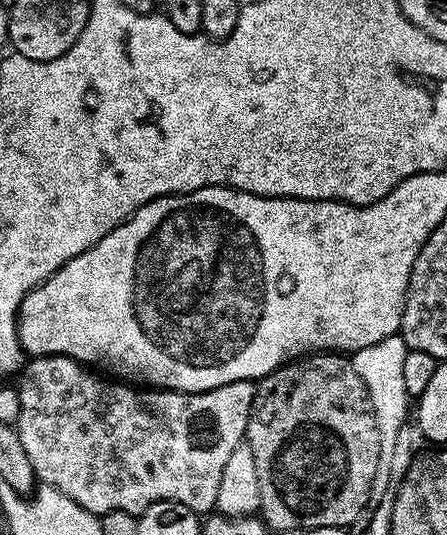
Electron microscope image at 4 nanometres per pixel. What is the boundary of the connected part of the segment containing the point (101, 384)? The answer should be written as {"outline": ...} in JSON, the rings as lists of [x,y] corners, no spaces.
{"outline":[[[40,354],[32,357],[30,361],[22,367],[17,378],[17,389],[21,396],[21,416],[17,429],[21,436],[21,444],[25,444],[25,453],[29,456],[29,464],[33,464],[35,477],[42,485],[51,486],[53,489],[61,491],[65,496],[69,496],[69,500],[73,500],[81,508],[85,508],[90,514],[96,516],[102,516],[114,510],[138,516],[144,514],[150,506],[158,502],[185,504],[185,508],[189,508],[200,516],[210,515],[215,510],[217,487],[221,484],[221,471],[225,469],[225,464],[233,453],[233,448],[240,446],[247,436],[247,425],[255,399],[256,383],[254,381],[237,380],[233,384],[225,384],[212,390],[184,394],[182,390],[136,388],[134,385],[124,384],[119,380],[108,380],[96,373],[94,369],[88,368],[84,363],[64,354]]]}

